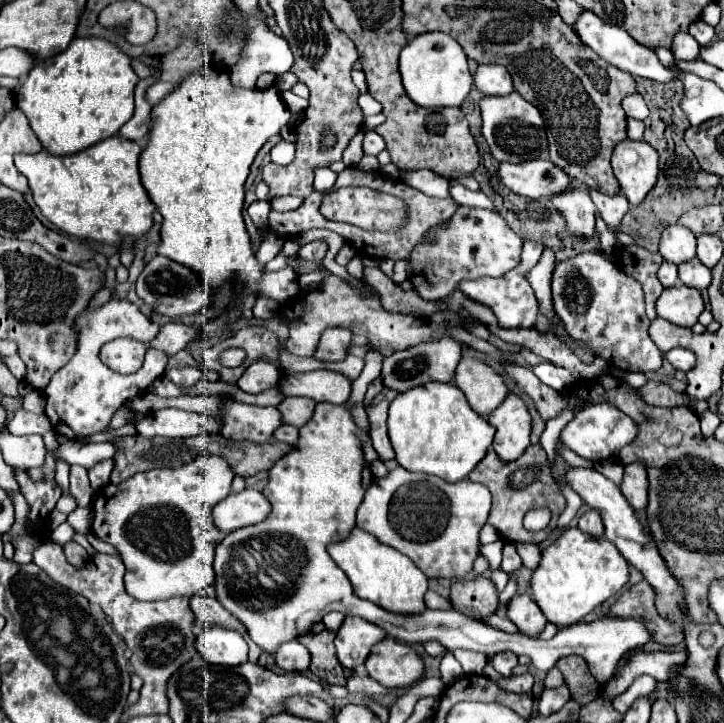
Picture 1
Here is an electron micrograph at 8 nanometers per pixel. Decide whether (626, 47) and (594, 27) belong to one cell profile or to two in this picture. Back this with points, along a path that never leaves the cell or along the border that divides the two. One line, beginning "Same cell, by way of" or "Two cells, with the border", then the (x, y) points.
Same cell, by way of (610, 42)

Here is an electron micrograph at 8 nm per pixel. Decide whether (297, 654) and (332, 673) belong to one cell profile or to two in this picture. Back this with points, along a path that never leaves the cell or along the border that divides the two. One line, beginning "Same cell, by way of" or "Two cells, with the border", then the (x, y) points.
Two cells, with the border (297, 639), (302, 645), (304, 645), (304, 647), (306, 647), (306, 649), (308, 649), (311, 655), (308, 673)

